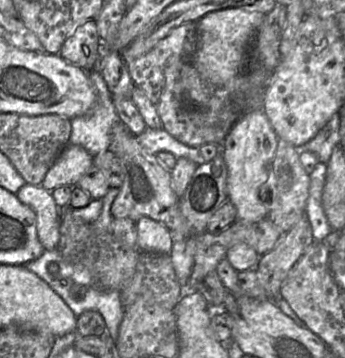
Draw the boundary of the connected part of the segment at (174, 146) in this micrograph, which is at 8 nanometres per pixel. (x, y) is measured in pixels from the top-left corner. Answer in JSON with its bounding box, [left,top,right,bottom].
[136,127,204,166]

